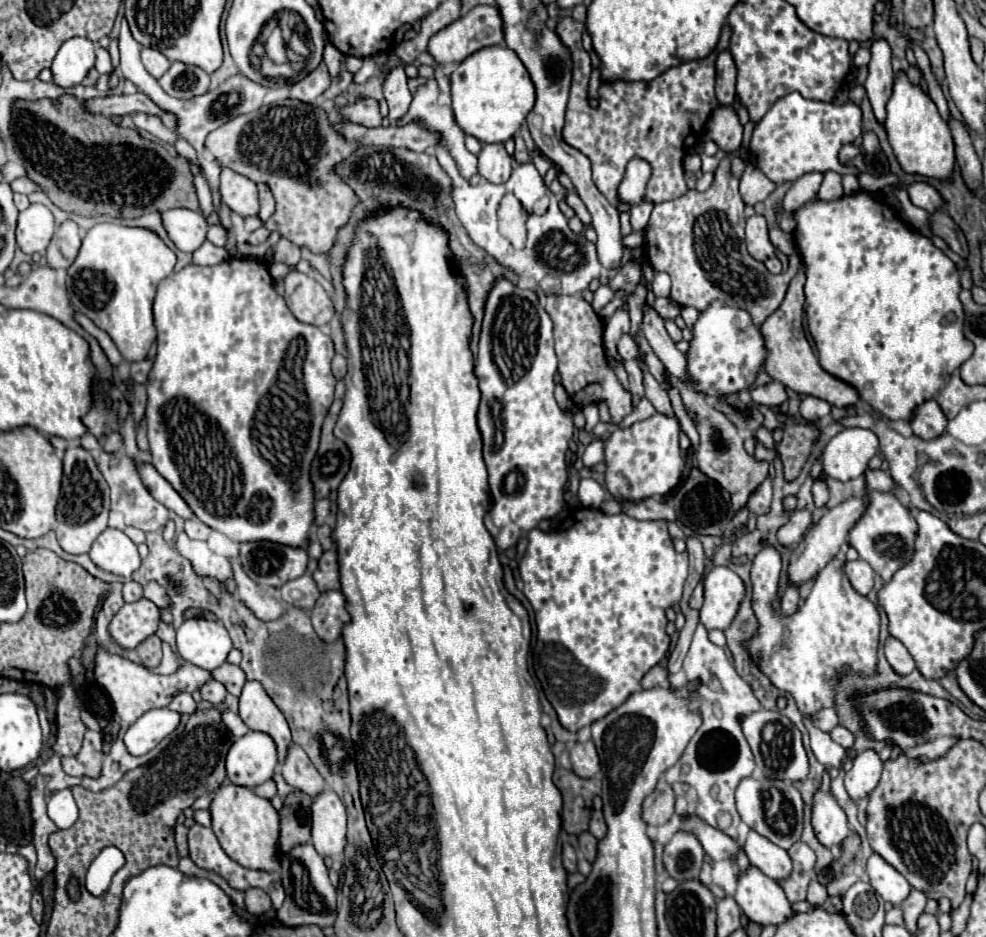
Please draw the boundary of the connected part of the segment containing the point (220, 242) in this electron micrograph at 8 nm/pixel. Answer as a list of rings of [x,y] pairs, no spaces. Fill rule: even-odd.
[[[221,223],[211,225],[209,233],[207,233],[207,241],[211,241],[217,247],[225,247],[225,243],[227,243],[227,229]]]

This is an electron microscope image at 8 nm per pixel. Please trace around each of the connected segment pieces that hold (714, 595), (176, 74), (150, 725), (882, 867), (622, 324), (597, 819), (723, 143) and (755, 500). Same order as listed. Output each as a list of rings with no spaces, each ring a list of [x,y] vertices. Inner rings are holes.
[[[713,567],[703,579],[705,603],[701,607],[701,623],[707,629],[725,631],[731,627],[737,609],[745,597],[743,579],[729,567]]]
[[[173,61],[169,71],[159,79],[159,85],[171,97],[191,99],[191,97],[203,95],[207,91],[209,75],[195,65]]]
[[[169,707],[163,709],[151,709],[145,715],[141,715],[125,733],[125,745],[131,755],[145,755],[165,735],[173,733],[179,727],[181,715],[177,711],[171,711]]]
[[[873,853],[867,861],[867,875],[873,889],[891,905],[899,905],[911,891],[909,881],[893,869],[879,853]]]
[[[617,309],[605,327],[605,345],[611,355],[615,355],[615,343],[625,333],[629,333],[629,313],[625,309]]]
[[[593,811],[591,823],[589,823],[589,831],[591,831],[597,839],[603,839],[603,835],[607,835],[607,823],[605,823],[601,811]]]
[[[717,107],[711,113],[705,137],[713,139],[725,153],[735,153],[741,147],[743,125],[739,123],[733,107]]]
[[[767,477],[767,479],[755,489],[755,493],[749,497],[747,509],[749,509],[753,515],[765,515],[765,513],[771,511],[771,479],[769,479],[769,477]]]

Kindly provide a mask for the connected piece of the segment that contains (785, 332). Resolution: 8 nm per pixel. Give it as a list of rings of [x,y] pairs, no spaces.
[[[801,265],[789,285],[789,291],[787,291],[781,307],[773,315],[769,315],[763,321],[763,325],[759,327],[765,347],[767,347],[767,357],[765,357],[763,369],[771,379],[781,381],[787,389],[793,389],[801,395],[813,395],[813,397],[819,397],[837,407],[853,405],[859,399],[857,391],[851,385],[847,385],[847,383],[839,381],[837,377],[829,375],[827,371],[823,371],[817,355],[813,353],[813,349],[805,337],[805,331],[803,331],[803,305],[805,305],[803,287],[805,287],[805,267]]]

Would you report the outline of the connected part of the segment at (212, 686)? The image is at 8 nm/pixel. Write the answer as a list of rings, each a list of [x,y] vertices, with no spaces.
[[[209,681],[207,685],[201,687],[203,699],[209,701],[209,703],[213,703],[213,705],[221,705],[221,703],[225,701],[227,693],[229,693],[229,691],[227,691],[227,689],[223,687],[223,683],[219,683],[219,681]]]

